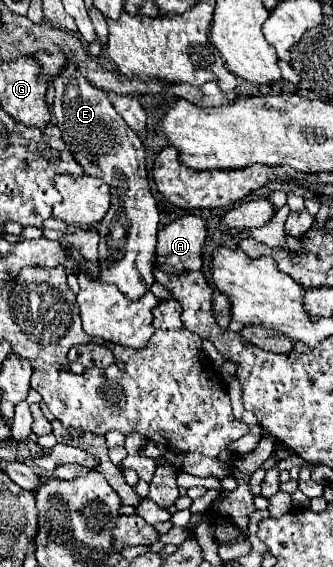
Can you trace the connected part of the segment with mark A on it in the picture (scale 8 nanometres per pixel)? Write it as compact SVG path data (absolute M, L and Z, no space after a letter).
M183 215L159 231L157 263L173 269L199 271L207 227L199 215Z

